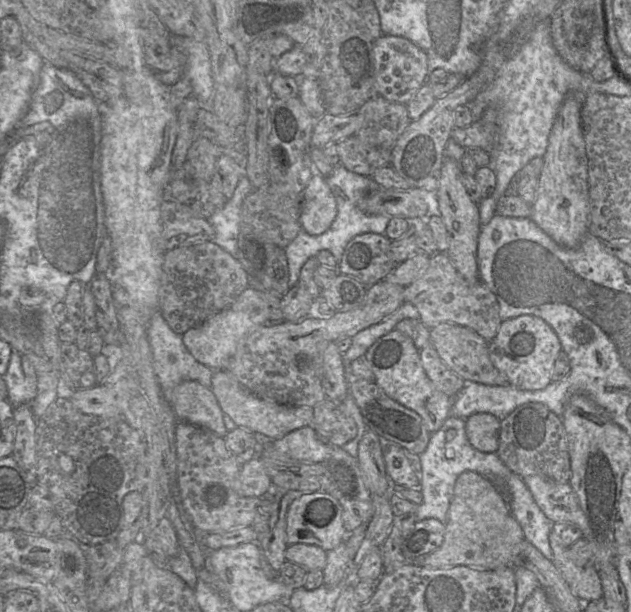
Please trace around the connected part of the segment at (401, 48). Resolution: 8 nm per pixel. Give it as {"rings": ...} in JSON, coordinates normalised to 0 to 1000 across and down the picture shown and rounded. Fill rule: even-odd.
{"rings":[[[605,56],[594,64],[590,77],[590,100],[597,152],[615,165],[645,172],[678,132],[680,114],[675,87],[640,60]]]}

